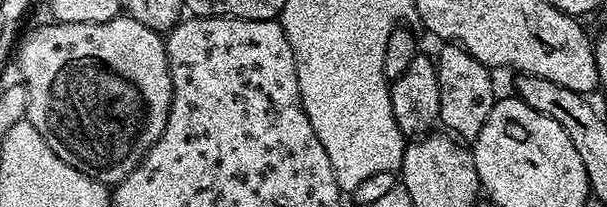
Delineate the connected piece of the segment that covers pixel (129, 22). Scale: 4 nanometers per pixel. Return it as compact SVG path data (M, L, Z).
M129 16L104 20L100 24L72 24L71 22L51 21L49 25L32 31L24 40L22 38L16 50L18 70L22 73L23 79L21 78L21 81L26 88L25 121L31 122L36 128L36 132L40 132L40 136L44 136L48 148L52 148L52 152L56 152L56 156L60 156L60 160L64 160L64 164L72 164L72 168L92 176L107 188L113 187L115 184L125 180L137 168L138 163L156 144L156 140L164 132L164 128L168 124L168 112L172 104L172 76L168 68L166 39L159 31L144 28L144 24L140 24L140 20Z

